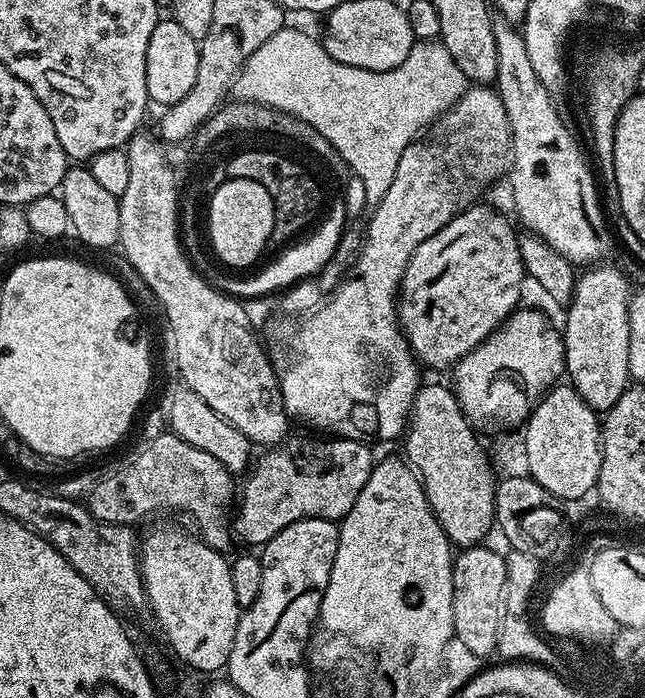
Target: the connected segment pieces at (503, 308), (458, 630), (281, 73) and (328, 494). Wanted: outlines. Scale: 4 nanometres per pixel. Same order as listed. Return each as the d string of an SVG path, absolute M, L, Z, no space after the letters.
M477 202L458 213L446 226L442 226L442 230L438 230L438 234L430 234L430 238L426 238L426 242L422 242L422 246L418 246L418 250L414 250L414 254L410 254L410 262L406 266L404 277L400 283L396 315L400 321L400 330L408 340L412 355L425 369L427 369L426 367L451 369L466 354L470 354L470 350L477 348L495 328L499 328L521 303L520 287L526 284L526 273L522 262L522 254L520 253L520 236L518 232L512 229L513 221L509 220L502 213L487 208L484 202Z
M484 547L457 551L452 561L452 631L462 646L481 658L496 651L508 587L507 559L494 549Z
M285 26L278 29L266 42L262 42L262 46L258 46L258 50L254 50L254 54L250 54L250 58L240 70L240 75L236 77L234 96L237 100L253 100L259 104L268 104L271 108L289 112L290 115L297 116L302 122L314 126L314 130L318 130L318 134L322 134L322 137L330 142L330 146L334 146L334 150L338 150L338 154L342 154L342 158L348 164L349 173L362 182L362 186L366 190L368 204L374 206L378 202L382 202L382 198L386 198L386 190L390 190L390 186L394 182L394 170L398 170L398 158L402 158L406 146L417 139L433 120L437 120L441 114L448 111L449 108L453 108L469 84L470 81L462 74L462 70L458 70L454 58L450 58L450 50L446 50L443 43L440 42L413 43L410 54L406 58L406 62L402 62L402 66L394 66L394 70L386 70L378 74L374 70L358 70L354 66L346 66L342 62L330 58L330 54L326 54L323 43L317 37L315 40L314 37L307 36L306 33L299 32L296 28Z
M289 435L283 444L269 447L265 451L268 453L251 465L247 473L248 481L241 492L239 489L235 505L235 535L237 532L248 544L263 546L295 520L343 520L354 502L358 502L358 494L362 494L362 486L366 486L366 478L370 478L372 473L374 459L368 449L371 447L365 441L343 438L324 440L315 444L308 436Z

